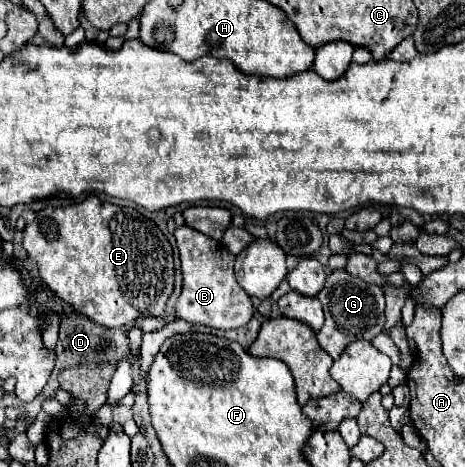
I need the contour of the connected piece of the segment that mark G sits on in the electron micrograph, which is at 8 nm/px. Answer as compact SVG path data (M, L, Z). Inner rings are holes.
M337 269L337 271L331 271L327 275L325 285L319 291L317 299L321 301L323 311L325 311L325 325L317 333L317 341L333 359L337 359L341 355L341 351L349 343L353 343L355 339L371 341L383 329L385 299L383 299L381 287L367 283L367 281L351 275L345 269Z

